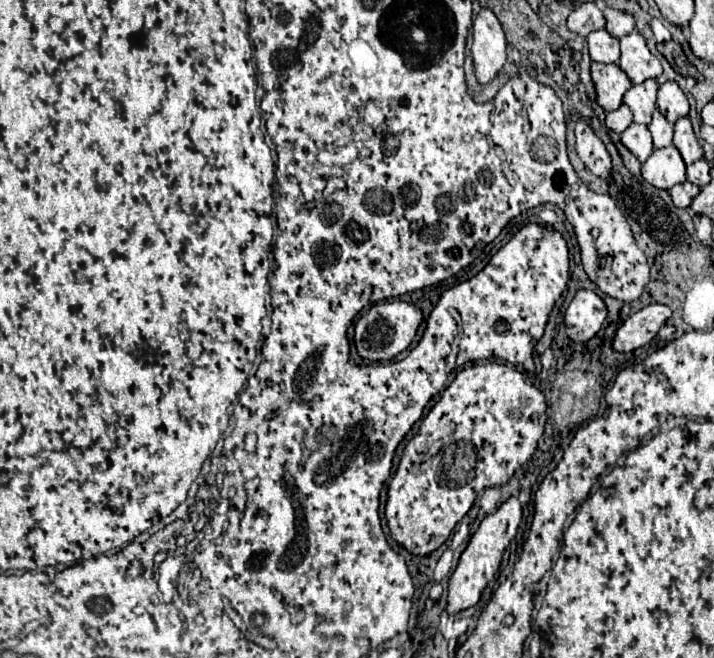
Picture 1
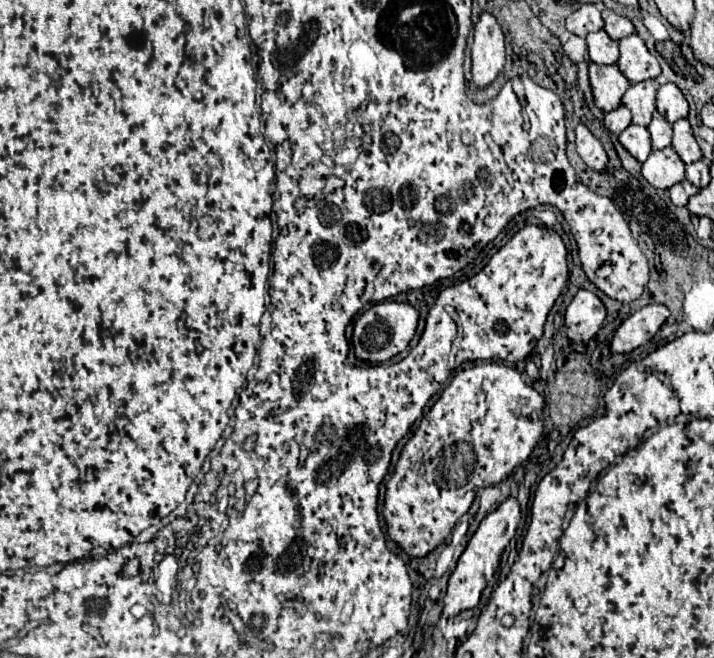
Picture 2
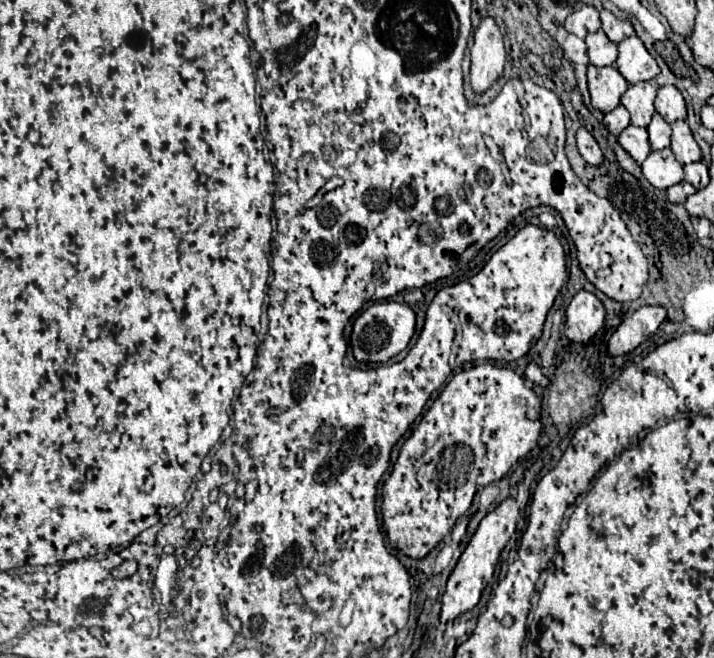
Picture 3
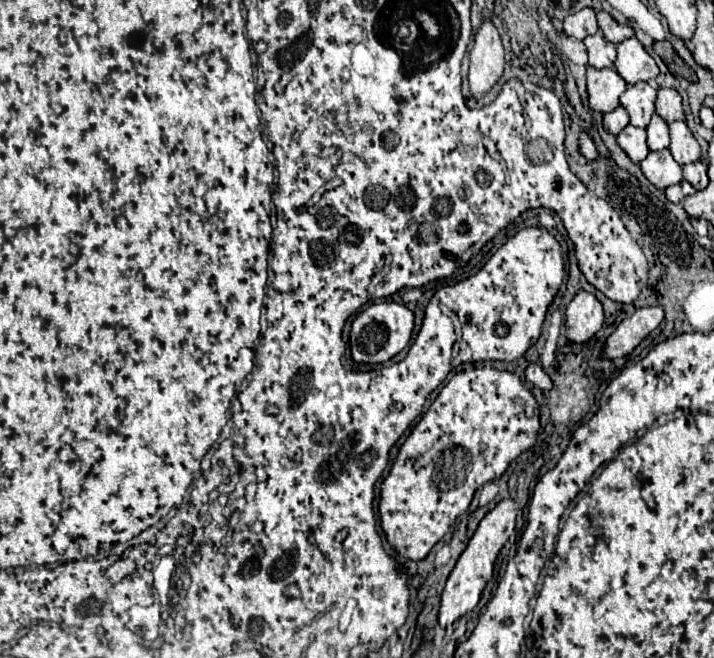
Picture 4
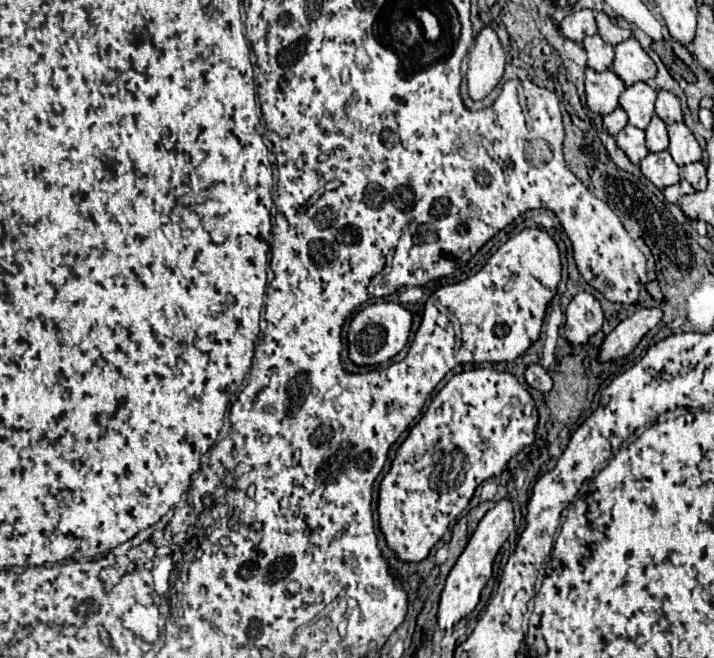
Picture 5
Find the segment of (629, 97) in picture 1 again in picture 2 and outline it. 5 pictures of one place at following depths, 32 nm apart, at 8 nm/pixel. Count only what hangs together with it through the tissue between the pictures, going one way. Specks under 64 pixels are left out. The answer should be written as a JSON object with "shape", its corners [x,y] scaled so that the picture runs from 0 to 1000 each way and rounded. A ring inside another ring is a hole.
{"shape":[[[916,122],[885,128],[877,137],[877,143],[871,146],[871,158],[885,170],[885,188],[896,188],[896,191],[910,188],[913,170],[919,167],[916,161],[919,137],[922,137],[922,128]]]}

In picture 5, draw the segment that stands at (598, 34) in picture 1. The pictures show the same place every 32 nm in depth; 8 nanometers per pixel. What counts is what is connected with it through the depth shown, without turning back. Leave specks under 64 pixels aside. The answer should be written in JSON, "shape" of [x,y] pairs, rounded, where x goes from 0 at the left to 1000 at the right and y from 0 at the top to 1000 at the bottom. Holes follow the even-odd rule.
{"shape":[[[832,52],[832,55],[821,55],[815,64],[818,76],[821,76],[821,100],[835,106],[835,109],[846,109],[857,103],[857,91],[860,91],[860,70],[846,67],[846,61]]]}

